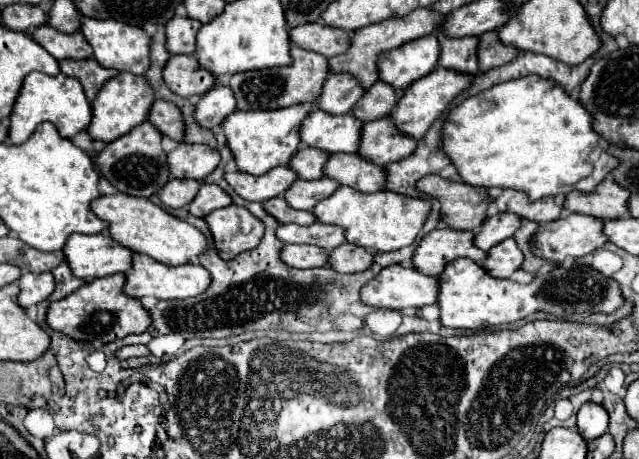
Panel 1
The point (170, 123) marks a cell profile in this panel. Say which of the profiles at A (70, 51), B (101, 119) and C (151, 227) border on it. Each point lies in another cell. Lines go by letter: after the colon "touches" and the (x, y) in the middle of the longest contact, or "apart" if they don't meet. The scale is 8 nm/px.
A: apart
B: touches (149, 106)
C: apart

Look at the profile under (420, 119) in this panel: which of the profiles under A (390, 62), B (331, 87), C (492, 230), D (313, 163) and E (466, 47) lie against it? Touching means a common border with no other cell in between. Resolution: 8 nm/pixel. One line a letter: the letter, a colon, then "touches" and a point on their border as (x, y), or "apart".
A: touches (420, 77)
B: apart
C: apart
D: apart
E: touches (455, 70)

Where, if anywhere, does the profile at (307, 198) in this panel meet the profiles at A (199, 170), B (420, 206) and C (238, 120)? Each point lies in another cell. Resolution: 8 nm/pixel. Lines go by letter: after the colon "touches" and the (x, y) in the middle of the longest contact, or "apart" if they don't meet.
A: apart
B: touches (323, 198)
C: apart

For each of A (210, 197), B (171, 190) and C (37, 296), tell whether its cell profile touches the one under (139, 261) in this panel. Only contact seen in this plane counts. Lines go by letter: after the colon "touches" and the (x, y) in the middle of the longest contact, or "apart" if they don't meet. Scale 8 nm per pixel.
A: apart
B: apart
C: apart

